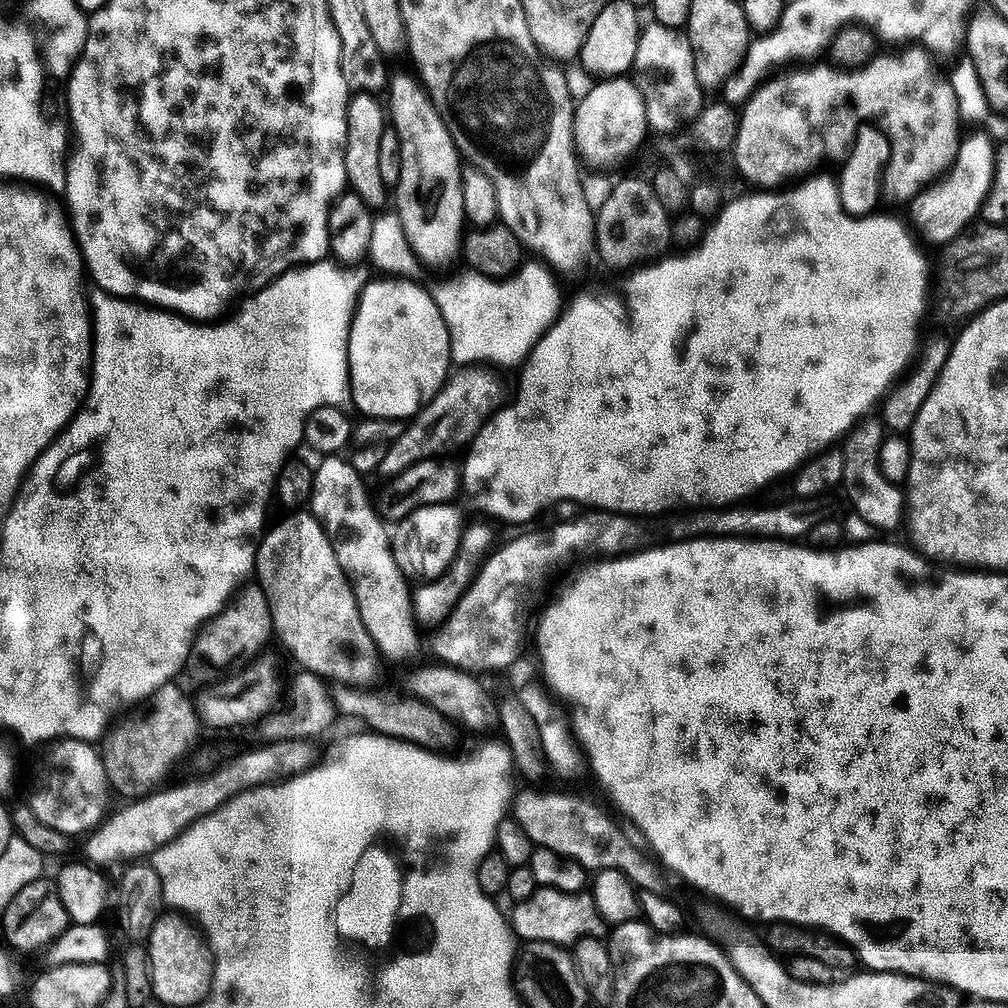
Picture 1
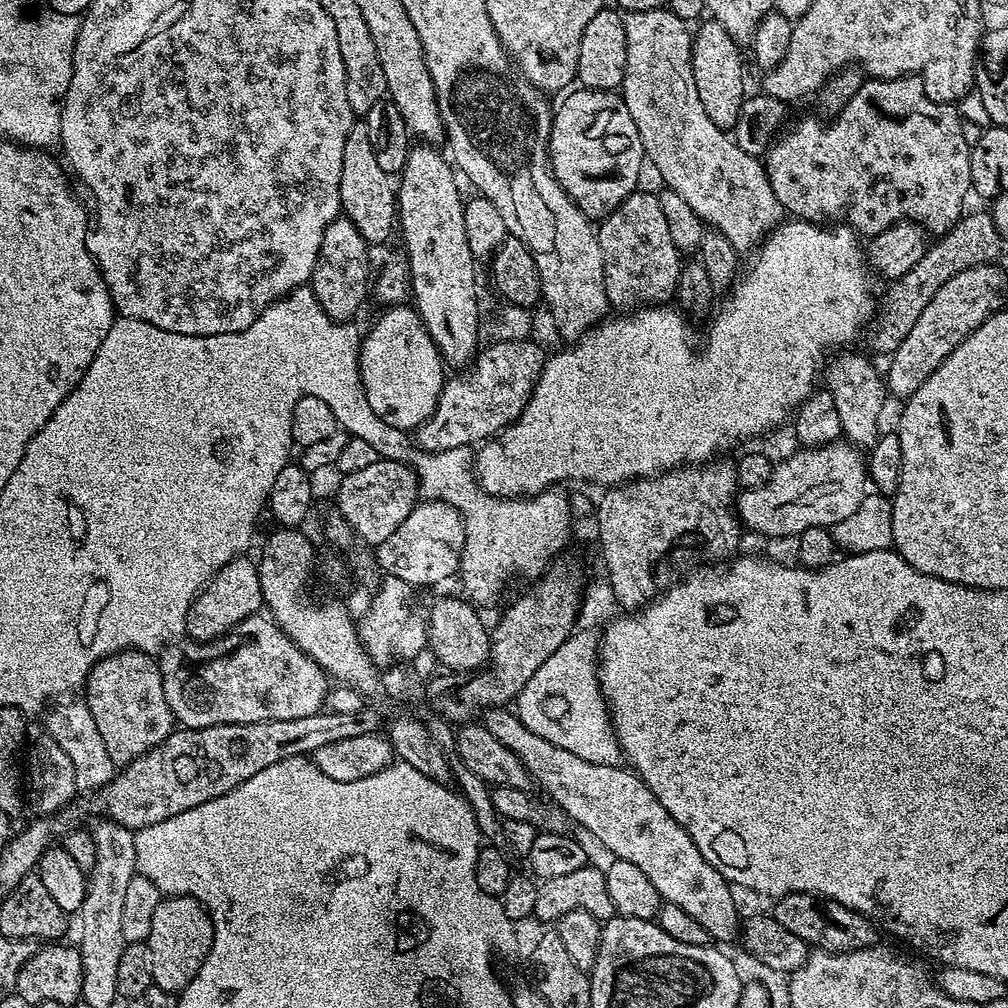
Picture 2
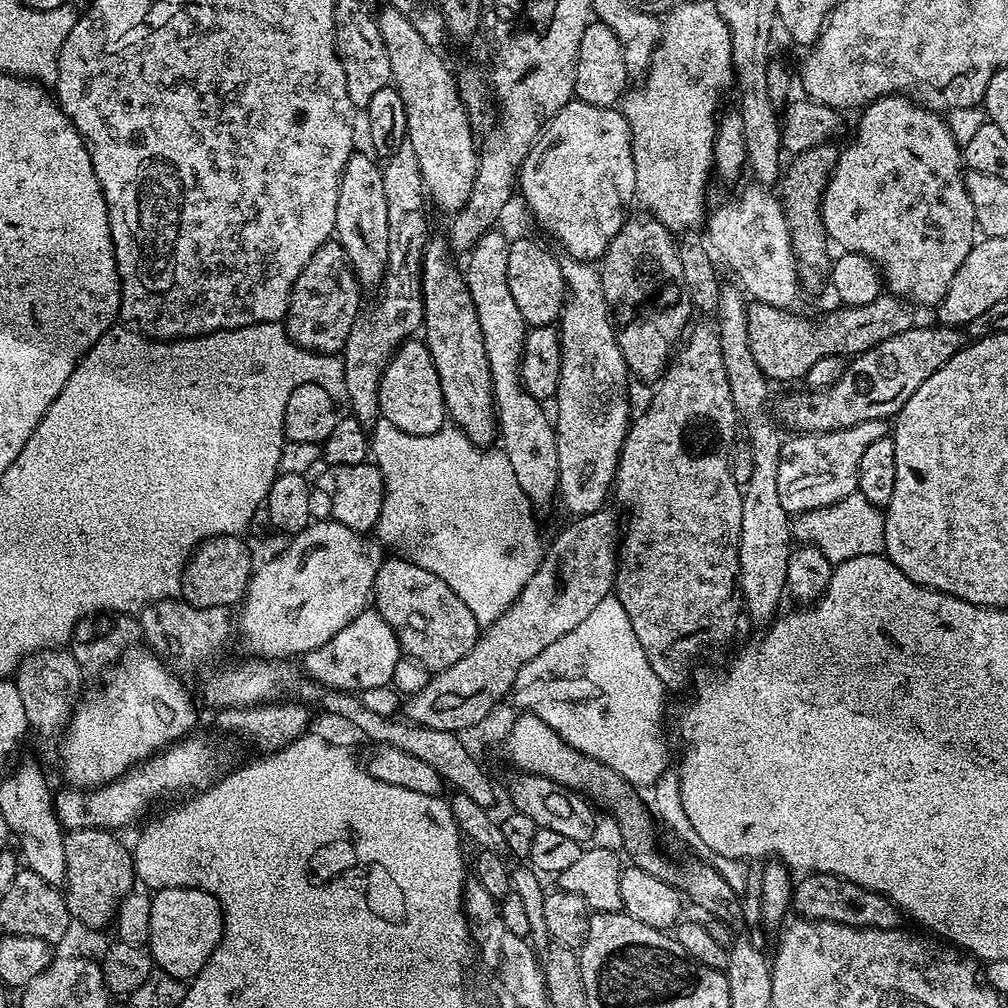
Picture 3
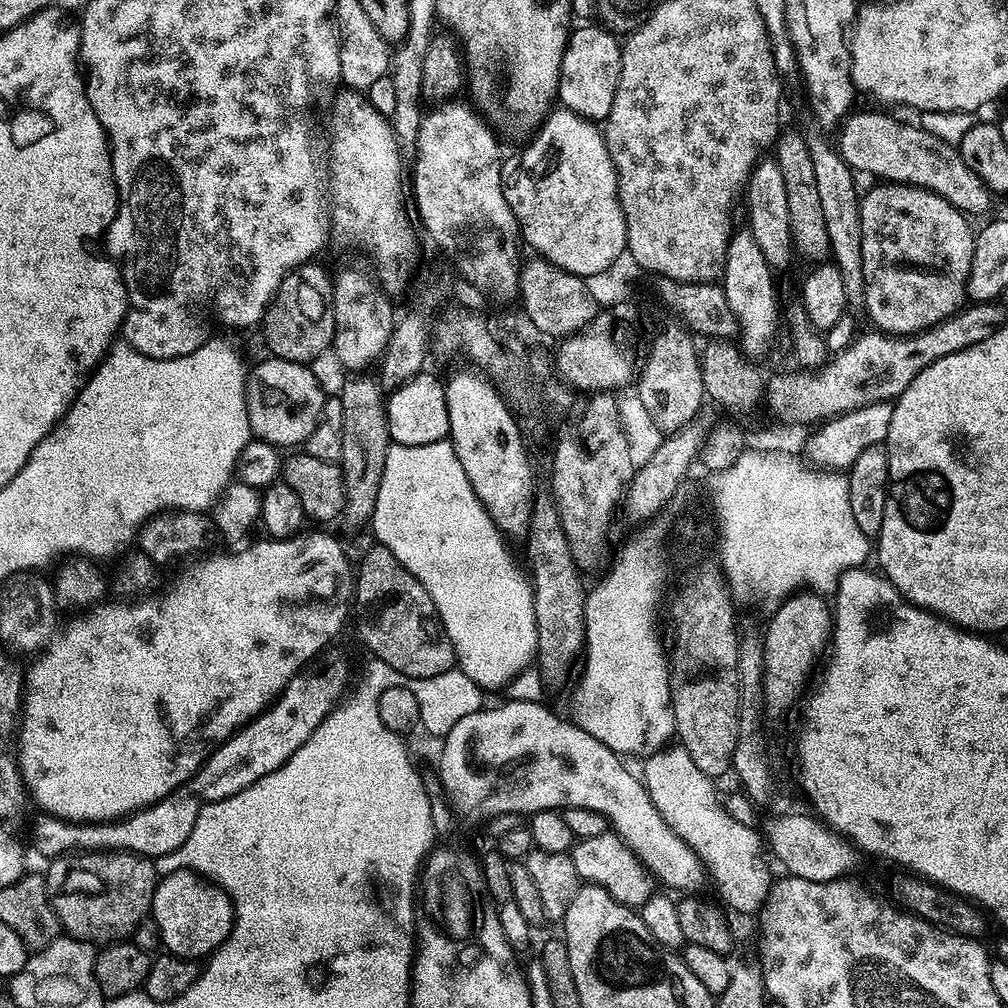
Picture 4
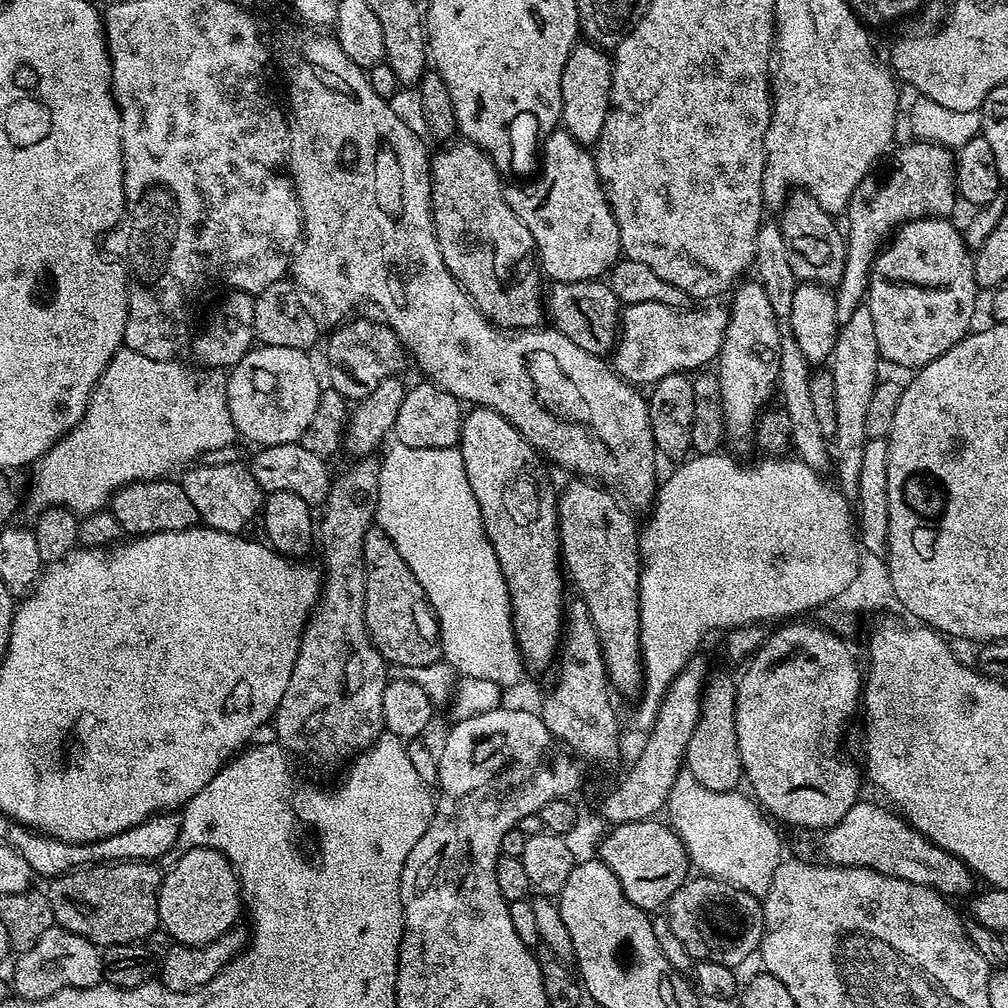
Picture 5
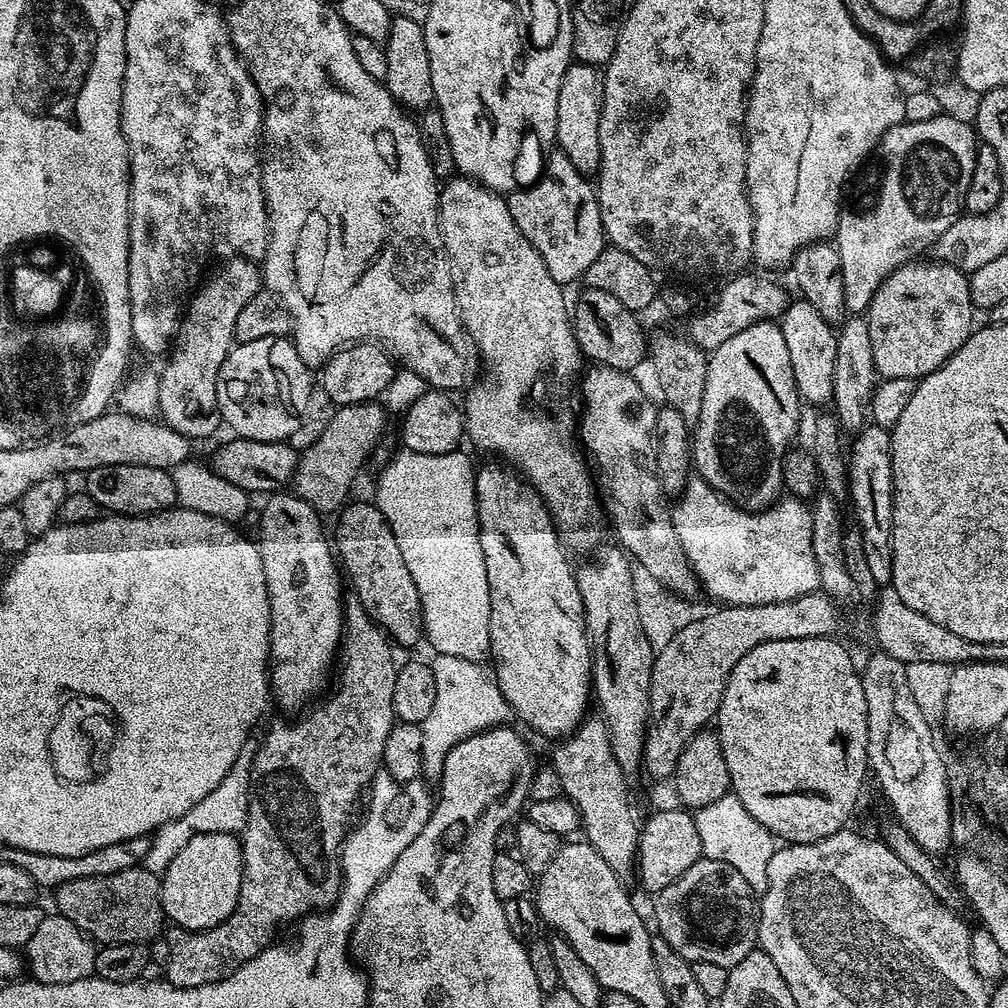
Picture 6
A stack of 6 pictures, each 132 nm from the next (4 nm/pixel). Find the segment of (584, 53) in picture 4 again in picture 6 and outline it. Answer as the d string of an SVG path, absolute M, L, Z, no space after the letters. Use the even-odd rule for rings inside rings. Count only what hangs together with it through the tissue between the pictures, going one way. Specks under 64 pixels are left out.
M579 62L573 63L562 78L562 86L558 90L558 122L556 123L556 139L559 151L574 162L578 171L585 174L592 174L598 168L598 149L596 146L596 118L600 115L602 98L604 97L604 78L601 69L596 66L589 66Z

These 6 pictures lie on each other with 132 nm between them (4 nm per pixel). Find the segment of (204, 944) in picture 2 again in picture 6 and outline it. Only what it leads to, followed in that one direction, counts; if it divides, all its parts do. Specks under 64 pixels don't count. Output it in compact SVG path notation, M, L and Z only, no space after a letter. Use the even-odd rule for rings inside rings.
M219 832L198 834L174 854L174 862L160 877L160 901L165 917L175 927L201 932L218 926L236 909L245 857L241 848L233 833Z

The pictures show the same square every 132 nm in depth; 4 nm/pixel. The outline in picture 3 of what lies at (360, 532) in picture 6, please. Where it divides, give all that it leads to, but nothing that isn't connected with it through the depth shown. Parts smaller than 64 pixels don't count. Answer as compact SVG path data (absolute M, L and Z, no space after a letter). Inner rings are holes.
M385 558L380 564L371 594L374 610L384 619L386 626L394 630L401 653L407 659L409 656L410 659L417 660L422 667L429 668L429 673L432 674L454 666L458 658L466 658L466 654L470 654L470 650L480 638L482 625L476 621L474 614L470 614L470 610L466 610L466 604L454 594L454 590L450 590L450 586L442 582L442 578L430 574L430 570L422 570L422 566L413 564L407 558L396 559L400 560Z

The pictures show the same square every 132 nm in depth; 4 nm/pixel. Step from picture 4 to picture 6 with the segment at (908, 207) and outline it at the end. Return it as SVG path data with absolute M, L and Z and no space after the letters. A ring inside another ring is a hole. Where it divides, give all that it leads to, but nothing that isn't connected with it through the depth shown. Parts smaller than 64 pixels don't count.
M909 262L896 268L874 294L866 313L877 377L919 381L941 368L974 331L968 276L952 264Z

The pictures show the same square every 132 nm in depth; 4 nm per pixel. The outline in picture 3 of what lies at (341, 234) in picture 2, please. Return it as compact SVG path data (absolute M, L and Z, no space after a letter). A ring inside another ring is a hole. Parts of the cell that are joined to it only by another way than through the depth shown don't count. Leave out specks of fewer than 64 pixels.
M335 238L327 240L314 250L310 262L306 262L294 282L288 296L288 312L282 321L284 330L298 348L319 352L322 356L343 353L346 338L350 338L350 330L362 312L360 295L362 289L352 273L346 250L342 250Z

